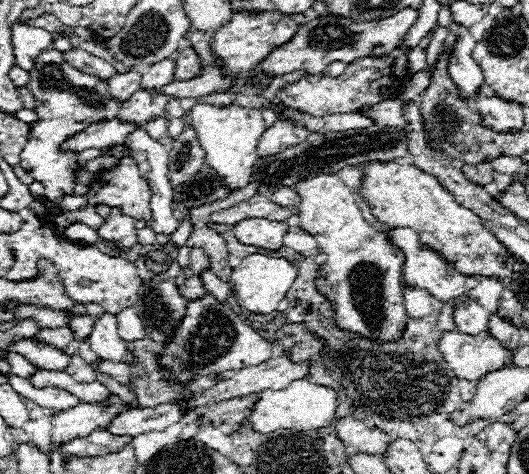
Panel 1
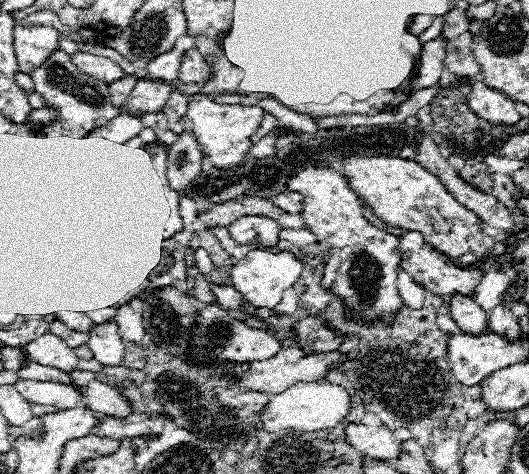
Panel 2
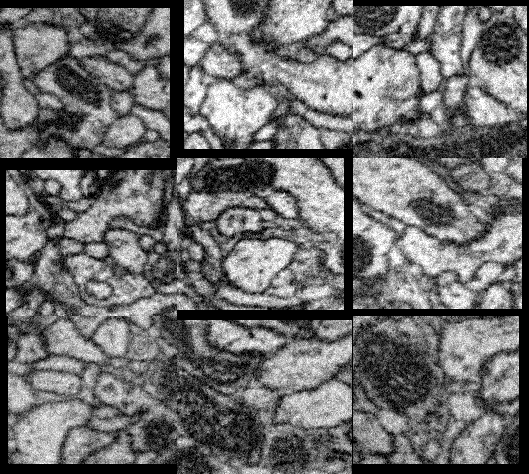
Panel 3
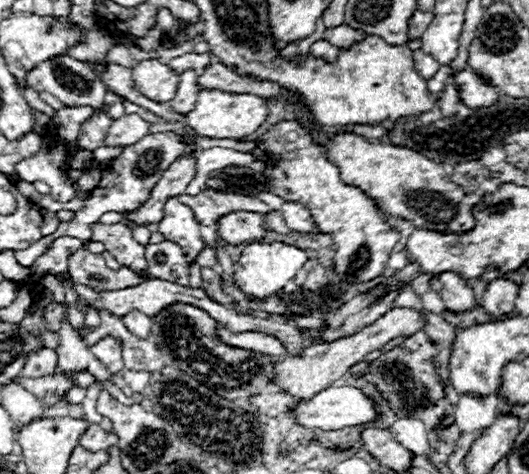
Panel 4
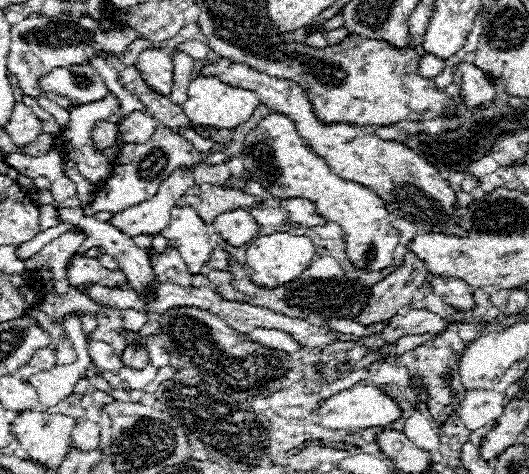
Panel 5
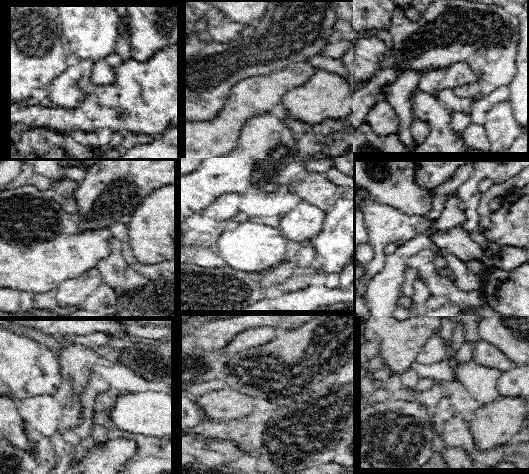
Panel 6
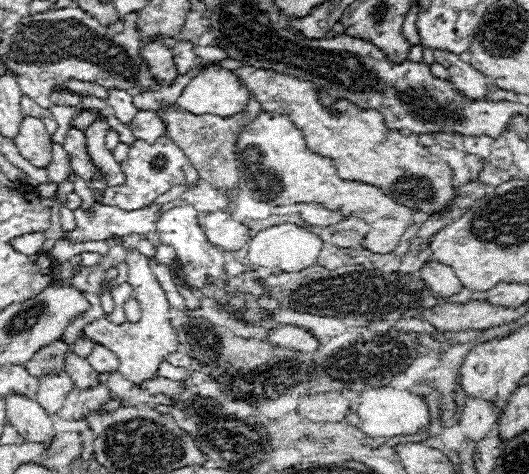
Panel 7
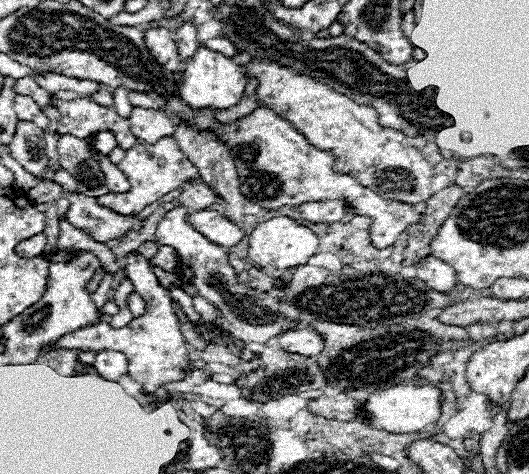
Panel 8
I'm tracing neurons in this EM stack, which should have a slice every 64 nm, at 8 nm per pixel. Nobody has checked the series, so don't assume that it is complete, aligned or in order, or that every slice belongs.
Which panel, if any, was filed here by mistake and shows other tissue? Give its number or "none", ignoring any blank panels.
none

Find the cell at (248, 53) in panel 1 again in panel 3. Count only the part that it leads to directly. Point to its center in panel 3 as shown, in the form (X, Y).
(290, 19)

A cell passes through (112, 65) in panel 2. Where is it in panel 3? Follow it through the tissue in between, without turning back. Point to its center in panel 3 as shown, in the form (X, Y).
(119, 80)

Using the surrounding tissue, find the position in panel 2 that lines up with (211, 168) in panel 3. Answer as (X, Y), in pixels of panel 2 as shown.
(217, 174)

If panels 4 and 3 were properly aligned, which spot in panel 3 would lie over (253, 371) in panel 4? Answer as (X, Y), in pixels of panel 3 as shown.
(258, 367)

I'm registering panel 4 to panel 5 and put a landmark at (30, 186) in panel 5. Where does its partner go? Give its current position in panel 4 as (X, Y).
(29, 190)

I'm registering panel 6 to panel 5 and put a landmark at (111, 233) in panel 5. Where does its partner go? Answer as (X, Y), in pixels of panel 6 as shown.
(420, 237)

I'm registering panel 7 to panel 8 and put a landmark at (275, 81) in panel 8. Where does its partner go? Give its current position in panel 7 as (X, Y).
(277, 83)

